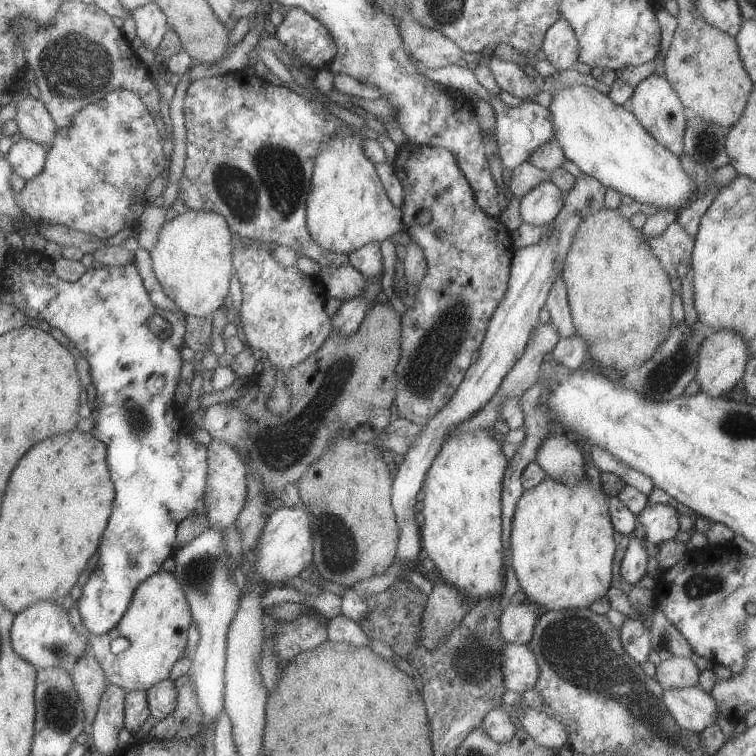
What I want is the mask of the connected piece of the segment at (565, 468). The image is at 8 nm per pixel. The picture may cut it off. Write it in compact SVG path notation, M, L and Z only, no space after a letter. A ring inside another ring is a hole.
M557 430L538 448L535 461L548 477L575 487L587 478L582 448L574 438Z

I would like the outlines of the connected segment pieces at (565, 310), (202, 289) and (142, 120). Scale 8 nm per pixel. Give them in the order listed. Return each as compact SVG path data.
M562 276L554 283L548 295L546 306L551 314L551 322L556 327L562 338L572 338L577 335L569 300L567 297L567 286Z
M188 209L184 214L176 216L173 221L165 222L159 234L158 243L149 252L152 266L164 294L171 298L184 315L211 318L216 310L222 308L224 299L229 295L230 278L235 271L233 265L232 233L227 220L212 211Z
M126 89L112 91L103 99L90 103L88 106L82 108L82 110L79 110L75 114L69 127L61 129L57 128L53 145L47 152L46 164L44 165L42 172L33 179L26 181L25 187L17 193L16 198L18 206L34 222L40 222L40 224L64 225L68 228L82 231L83 233L93 234L95 237L101 238L103 241L112 238L112 236L118 234L118 232L122 232L124 228L135 228L137 226L142 213L147 207L145 194L148 187L157 176L167 173L168 161L164 156L164 148L162 146L163 140L160 137L160 130L158 130L158 126L154 124L154 117L149 113L144 101L138 96L138 94Z

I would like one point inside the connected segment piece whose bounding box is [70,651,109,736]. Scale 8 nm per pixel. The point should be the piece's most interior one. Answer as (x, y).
(90, 681)

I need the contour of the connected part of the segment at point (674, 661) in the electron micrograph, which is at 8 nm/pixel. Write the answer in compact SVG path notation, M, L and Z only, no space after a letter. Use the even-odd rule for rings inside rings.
M674 655L659 664L654 678L664 689L683 689L698 686L700 673L694 660Z

